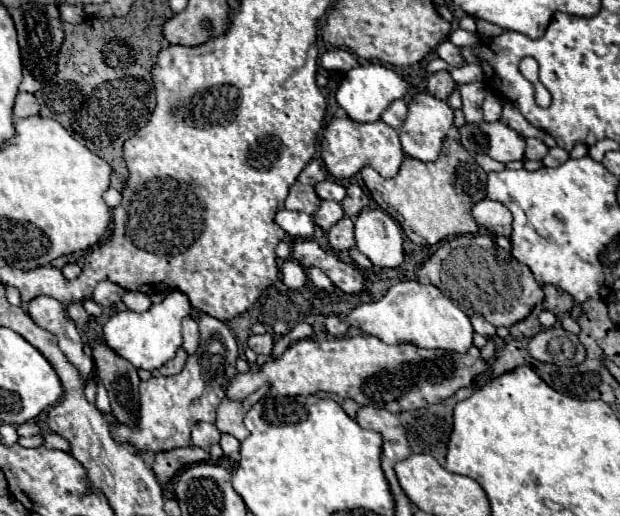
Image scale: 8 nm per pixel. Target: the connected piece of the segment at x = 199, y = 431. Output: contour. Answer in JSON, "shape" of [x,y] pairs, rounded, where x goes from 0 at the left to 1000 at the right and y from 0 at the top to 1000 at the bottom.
{"shape":[[[316,820],[316,828],[310,828],[310,862],[335,870],[352,855],[355,855],[355,835],[348,831],[345,820]]]}

